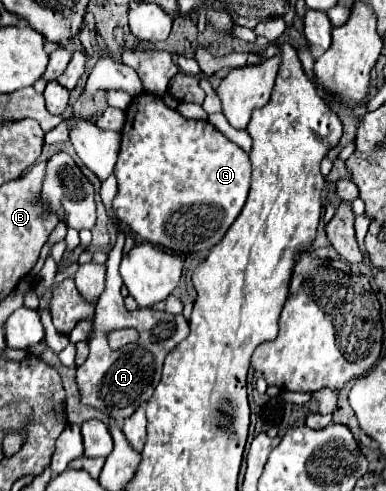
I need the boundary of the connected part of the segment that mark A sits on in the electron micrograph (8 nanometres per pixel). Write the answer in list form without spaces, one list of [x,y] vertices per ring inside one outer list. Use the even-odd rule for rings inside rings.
[[[119,231],[117,241],[109,253],[107,259],[107,279],[105,279],[105,291],[101,293],[97,301],[97,313],[95,313],[95,335],[89,341],[89,357],[87,361],[77,369],[77,385],[81,391],[81,401],[93,409],[103,411],[105,415],[123,421],[131,417],[131,413],[149,401],[153,395],[155,385],[161,379],[161,367],[165,355],[181,343],[189,335],[189,323],[183,315],[171,315],[155,309],[137,309],[127,311],[123,305],[121,295],[121,275],[119,275],[119,261],[123,253],[123,239],[125,235]],[[133,327],[139,331],[139,339],[131,345],[125,345],[117,351],[107,347],[107,333],[113,329],[125,329]]]

